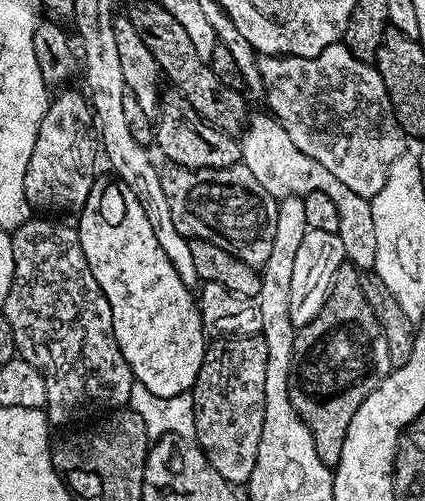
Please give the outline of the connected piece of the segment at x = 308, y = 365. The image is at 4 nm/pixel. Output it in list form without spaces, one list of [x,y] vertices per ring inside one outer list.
[[[344,262],[337,270],[322,310],[295,337],[295,362],[289,396],[313,434],[317,458],[328,466],[339,463],[353,414],[393,371],[385,334],[373,314],[373,306],[361,290],[360,269]]]

